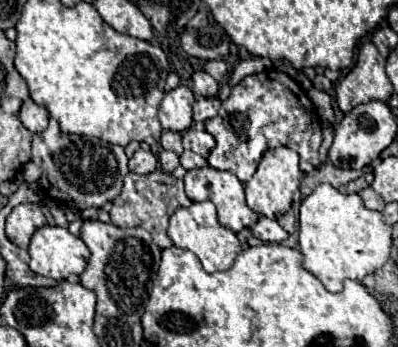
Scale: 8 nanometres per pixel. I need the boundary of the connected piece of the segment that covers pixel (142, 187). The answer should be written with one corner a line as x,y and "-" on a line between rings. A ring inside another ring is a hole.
160,170
146,174
146,176
130,172
130,174
126,174
122,192
112,202
110,220
116,226
142,226
152,234
152,238
158,242
158,246
168,248
168,246
172,246
170,238
166,234
168,218
170,218
170,212
178,206
190,206
190,200
184,194
182,180
178,180
178,178
174,180
172,174
160,172

